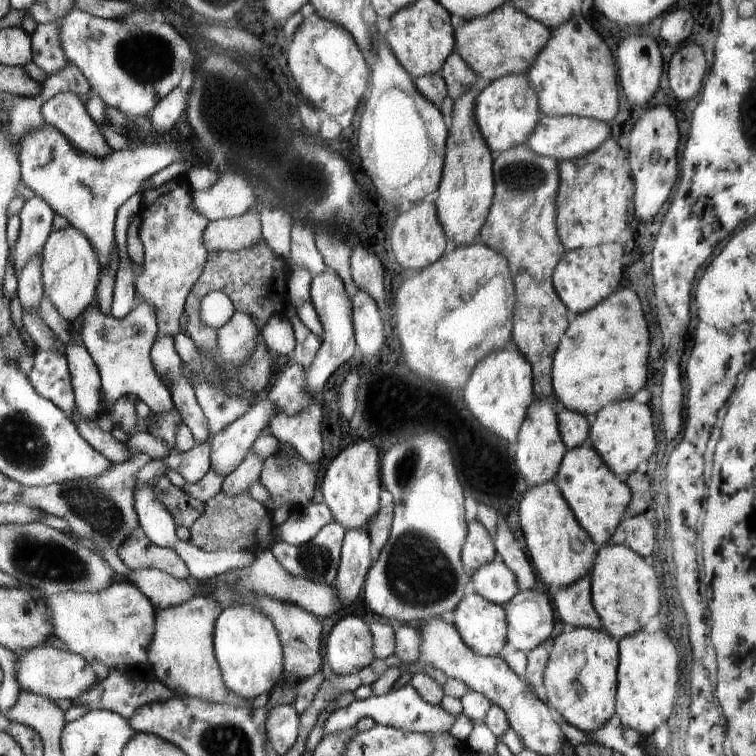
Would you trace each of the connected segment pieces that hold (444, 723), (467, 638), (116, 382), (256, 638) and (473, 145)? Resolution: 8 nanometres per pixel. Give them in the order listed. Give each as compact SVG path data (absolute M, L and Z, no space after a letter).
M409 683L401 688L397 686L396 690L391 690L388 694L379 697L370 695L367 699L356 700L350 706L336 709L325 722L325 735L354 727L356 722L364 716L370 716L372 720L375 720L375 724L392 727L405 733L427 734L449 732L459 717L448 714L440 705L428 704Z
M479 594L464 596L452 620L464 644L477 655L496 657L507 646L507 624L503 606Z
M136 293L133 298L134 307L123 319L113 319L111 315L104 314L98 306L92 304L87 307L87 310L80 316L83 318L81 328L82 344L87 348L90 356L94 359L98 367L99 375L101 376L101 388L106 392L106 400L108 402L109 411L111 413L112 406L118 398L125 396L136 397L149 406L152 413L164 414L170 412L174 408L174 403L171 399L170 391L156 374L154 363L151 361L149 352L157 337L157 324L154 318L153 309Z
M250 603L226 607L216 619L213 647L224 684L230 693L250 700L271 693L284 680L282 643L272 621Z
M479 87L470 88L454 101L452 124L448 128L443 173L433 201L436 205L439 223L445 235L457 247L479 242L481 228L486 222L494 200L493 159L475 119L475 98Z

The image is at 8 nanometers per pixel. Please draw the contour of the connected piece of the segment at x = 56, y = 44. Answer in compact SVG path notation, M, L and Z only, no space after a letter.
M58 19L39 24L31 36L32 61L43 70L45 76L61 71L68 63L61 45L62 23L63 20Z

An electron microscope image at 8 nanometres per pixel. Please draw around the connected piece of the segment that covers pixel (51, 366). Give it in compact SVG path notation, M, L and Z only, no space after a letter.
M37 350L32 372L27 373L34 390L53 402L68 417L77 414L75 394L66 357L54 351Z

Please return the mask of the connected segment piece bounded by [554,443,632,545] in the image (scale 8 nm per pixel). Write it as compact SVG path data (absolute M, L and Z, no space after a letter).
M589 443L566 451L554 481L593 543L608 544L616 527L627 514L627 506L631 501L632 491L625 481L616 478Z

